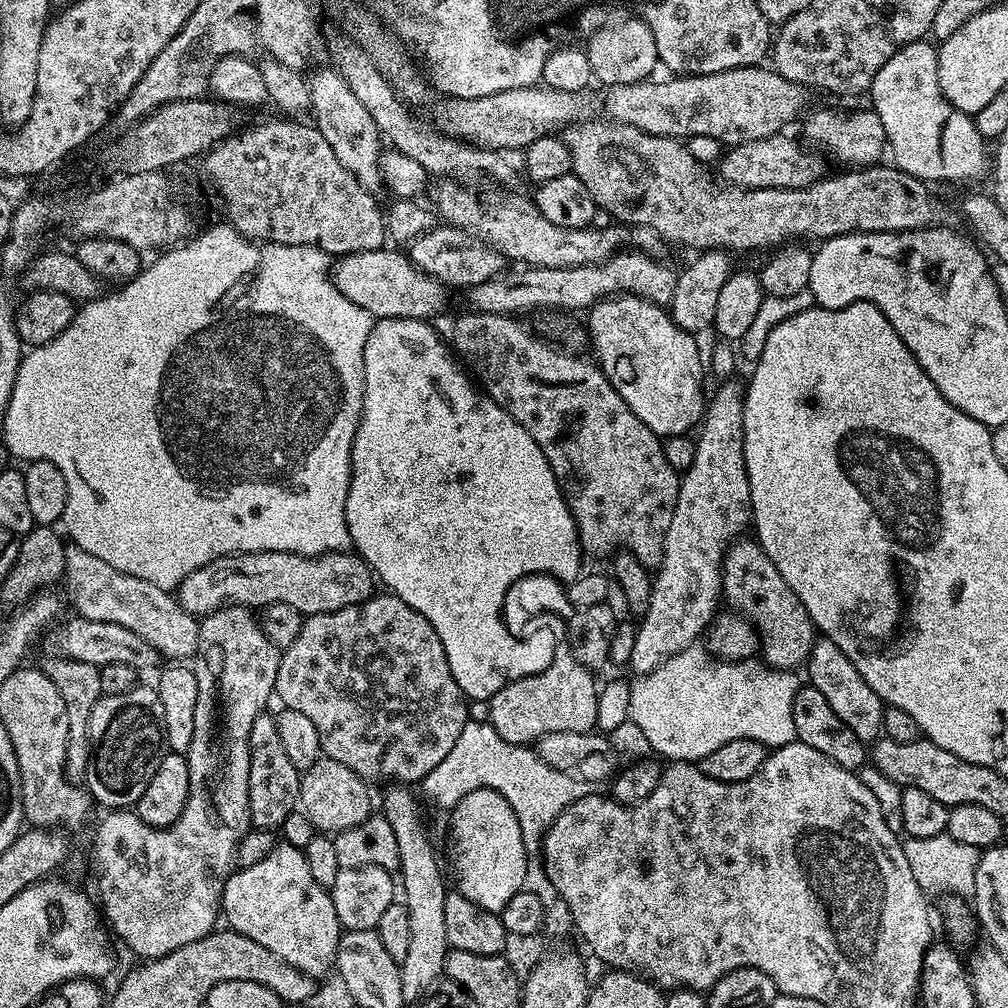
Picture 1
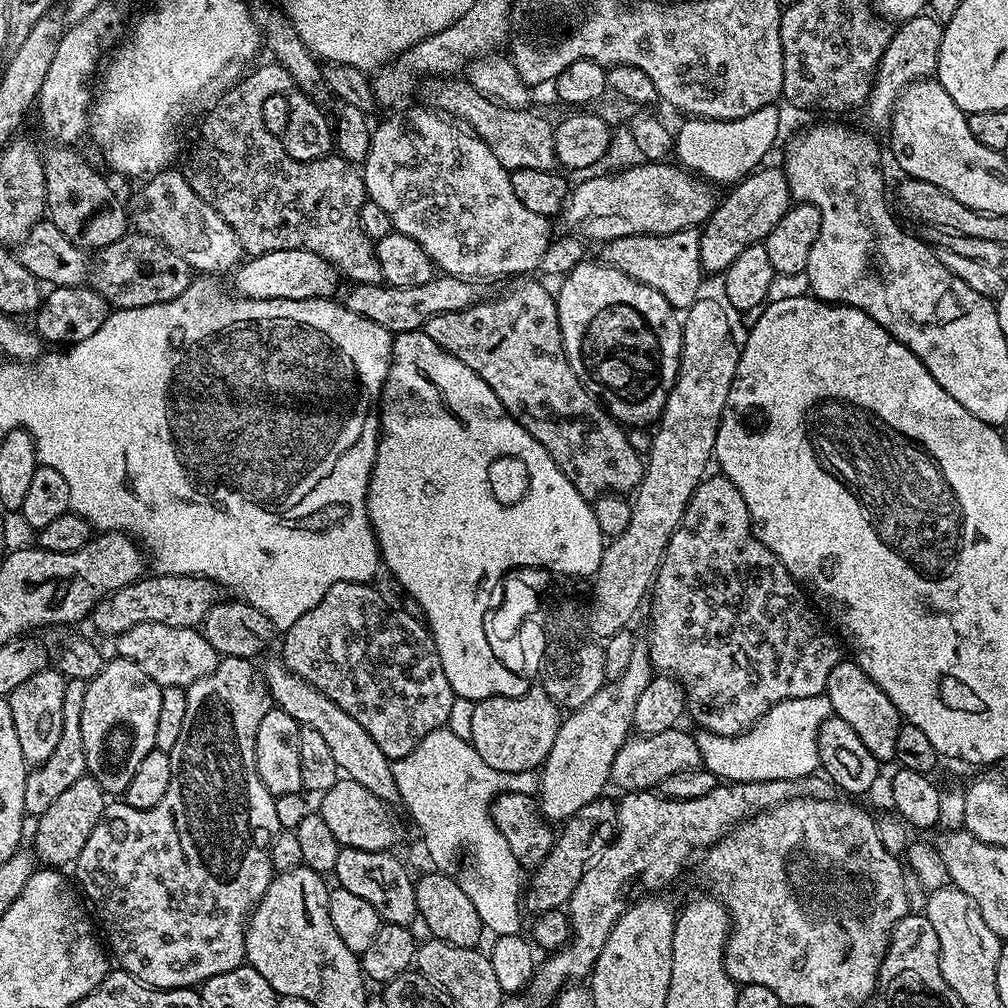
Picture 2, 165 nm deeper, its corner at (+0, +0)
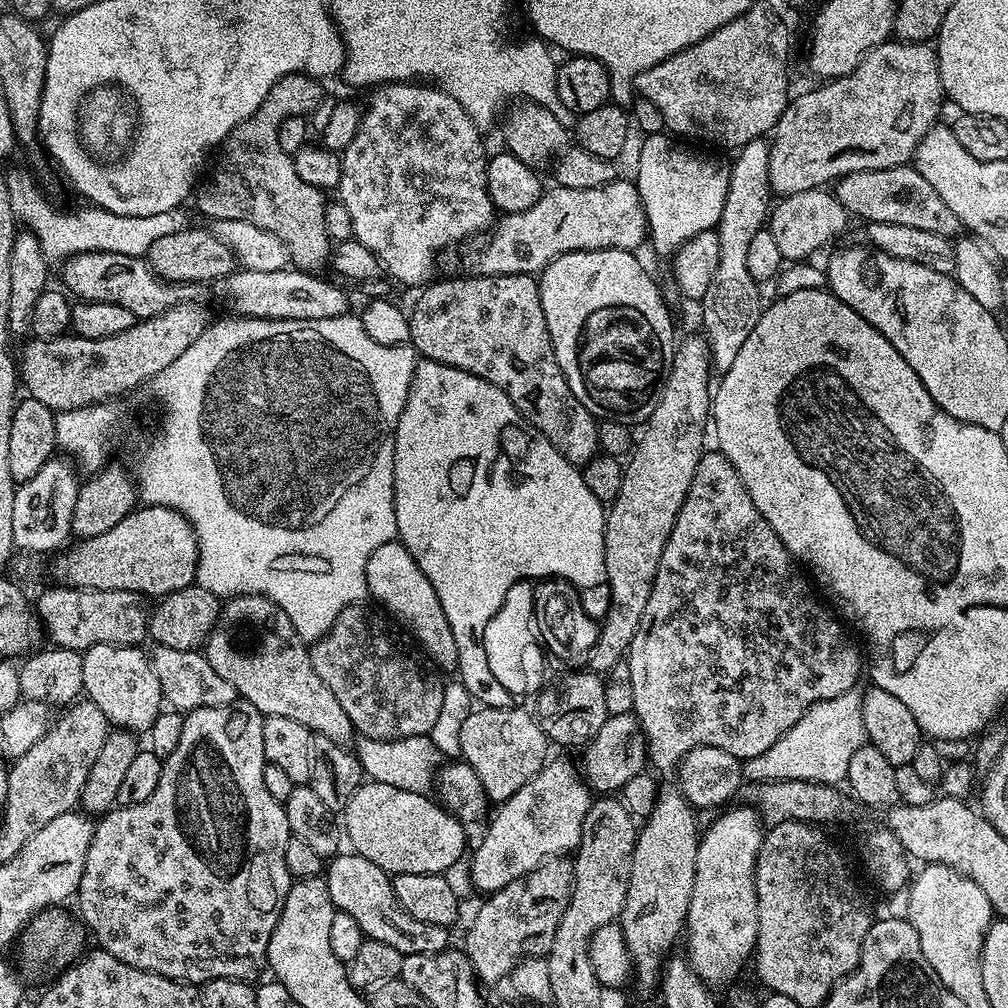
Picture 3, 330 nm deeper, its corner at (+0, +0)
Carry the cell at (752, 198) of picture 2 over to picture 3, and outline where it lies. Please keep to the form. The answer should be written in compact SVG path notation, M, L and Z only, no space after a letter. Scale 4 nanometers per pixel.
M889 38L883 44L879 44L877 48L872 48L853 72L845 76L837 76L835 80L827 81L823 86L825 88L812 88L809 92L802 93L797 100L795 97L786 106L782 118L778 118L776 127L770 133L770 166L768 167L768 173L770 174L770 186L777 197L783 198L790 194L802 194L802 190L828 186L839 180L840 177L846 174L854 174L858 170L882 170L883 168L893 168L899 164L908 164L915 157L916 147L920 145L922 138L931 128L937 127L939 120L936 119L940 116L940 107L946 104L942 78L938 70L936 49L928 42L909 44L906 40Z

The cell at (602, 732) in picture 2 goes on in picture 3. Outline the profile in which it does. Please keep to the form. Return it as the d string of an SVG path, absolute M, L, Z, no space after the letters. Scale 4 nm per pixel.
M549 759L522 790L503 801L497 812L495 809L489 828L470 859L473 889L483 894L497 892L510 882L523 880L544 860L571 853L580 845L582 822L593 799L577 765L575 768L568 760Z

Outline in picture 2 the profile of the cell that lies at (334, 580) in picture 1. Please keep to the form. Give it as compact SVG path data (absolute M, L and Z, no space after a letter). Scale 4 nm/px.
M148 574L113 592L97 604L90 613L90 621L104 636L115 638L139 624L161 624L175 628L199 629L206 614L217 603L218 585L205 576L162 576Z

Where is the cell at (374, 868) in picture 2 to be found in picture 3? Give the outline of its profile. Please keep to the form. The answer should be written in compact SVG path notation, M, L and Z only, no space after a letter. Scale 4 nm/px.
M351 850L341 851L327 861L326 879L333 906L338 912L350 914L350 918L362 926L367 939L386 942L386 946L394 946L394 950L404 957L410 954L434 954L449 947L449 929L418 922L418 918L406 914L392 889L392 876L374 866L370 858L362 858Z

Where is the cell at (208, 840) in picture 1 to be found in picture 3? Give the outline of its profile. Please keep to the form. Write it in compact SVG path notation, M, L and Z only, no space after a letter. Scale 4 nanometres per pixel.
M244 702L241 705L241 708L206 706L187 713L184 716L182 738L178 738L178 750L163 757L162 778L158 778L158 787L155 788L154 794L150 794L146 802L113 807L95 821L90 850L86 850L86 866L78 889L78 916L86 925L87 931L96 935L96 940L100 943L97 945L103 951L114 954L114 958L126 962L126 966L162 974L171 980L183 980L193 986L202 986L207 980L214 978L234 978L252 982L260 971L265 971L270 934L274 934L274 926L280 917L280 907L284 905L286 894L292 888L294 877L290 870L286 870L286 842L290 839L290 833L283 803L270 798L262 782L266 763L262 750L264 717L253 704Z

